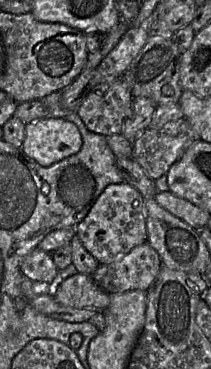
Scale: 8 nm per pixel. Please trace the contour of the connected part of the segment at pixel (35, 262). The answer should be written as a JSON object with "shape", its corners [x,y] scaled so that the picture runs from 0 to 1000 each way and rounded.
{"shape":[[[161,675],[100,713],[95,732],[118,753],[180,770],[270,770],[275,740],[242,688]]]}

